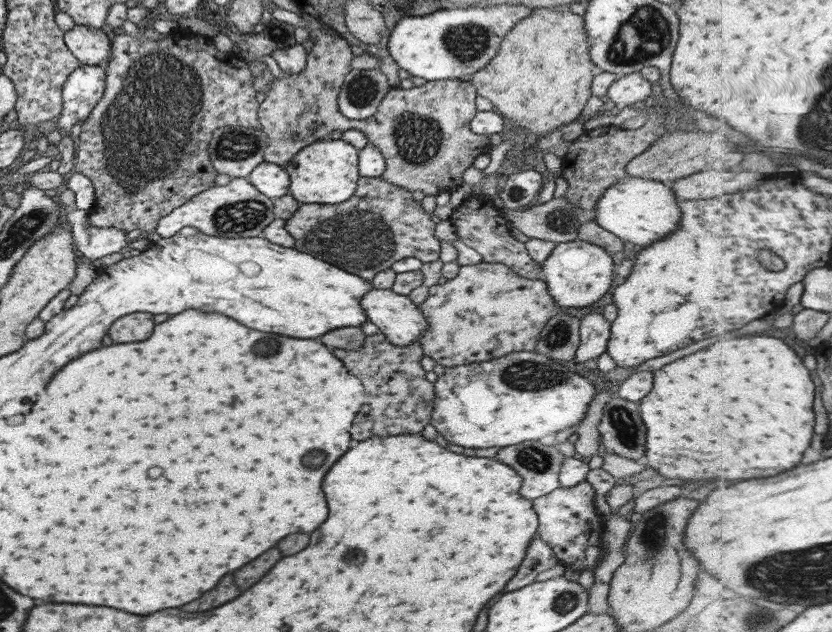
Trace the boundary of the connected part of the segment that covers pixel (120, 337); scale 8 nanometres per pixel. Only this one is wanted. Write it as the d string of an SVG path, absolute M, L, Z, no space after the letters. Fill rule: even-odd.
M127 314L123 318L117 318L117 322L109 326L109 338L117 344L139 342L151 334L151 328L153 328L151 314Z

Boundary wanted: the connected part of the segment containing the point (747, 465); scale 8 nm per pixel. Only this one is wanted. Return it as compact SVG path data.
M753 336L753 338L733 338L733 340L719 340L713 342L693 354L687 354L679 360L673 360L659 370L653 372L653 388L645 398L639 402L639 416L643 426L647 428L645 436L645 460L651 468L655 468L665 478L683 478L683 480L707 480L707 478L719 478L719 480L749 480L749 478L767 478L777 476L785 470L791 470L799 466L805 450L811 446L811 440L815 436L815 384L811 380L809 368L803 364L803 360L797 356L797 352L787 346L781 338L773 336Z

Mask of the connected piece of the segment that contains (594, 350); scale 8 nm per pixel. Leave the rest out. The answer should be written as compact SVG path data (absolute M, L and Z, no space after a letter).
M588 311L580 319L579 342L573 362L585 362L603 355L609 340L610 324L603 315Z

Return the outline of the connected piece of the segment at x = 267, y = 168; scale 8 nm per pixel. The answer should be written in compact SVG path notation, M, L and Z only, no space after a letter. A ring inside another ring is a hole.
M261 161L245 177L261 194L274 199L288 192L289 177L282 167Z

